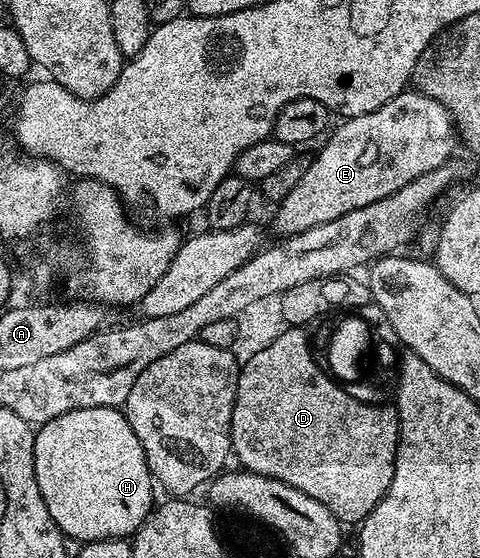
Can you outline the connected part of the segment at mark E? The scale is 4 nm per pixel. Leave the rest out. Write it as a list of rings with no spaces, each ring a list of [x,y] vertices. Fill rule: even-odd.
[[[415,88],[404,90],[386,104],[382,104],[382,108],[366,112],[366,116],[346,118],[339,124],[341,126],[336,131],[333,129],[323,139],[324,147],[317,152],[316,159],[305,165],[302,180],[298,180],[294,189],[275,207],[277,235],[301,234],[306,232],[306,228],[330,224],[330,220],[338,220],[338,216],[354,212],[354,208],[366,208],[366,204],[374,204],[378,200],[388,198],[406,188],[406,184],[418,180],[420,176],[426,176],[440,166],[449,165],[451,158],[448,157],[455,152],[456,146],[458,147],[456,127],[453,126],[452,117],[448,115],[446,108],[442,108],[438,100],[421,94]]]

